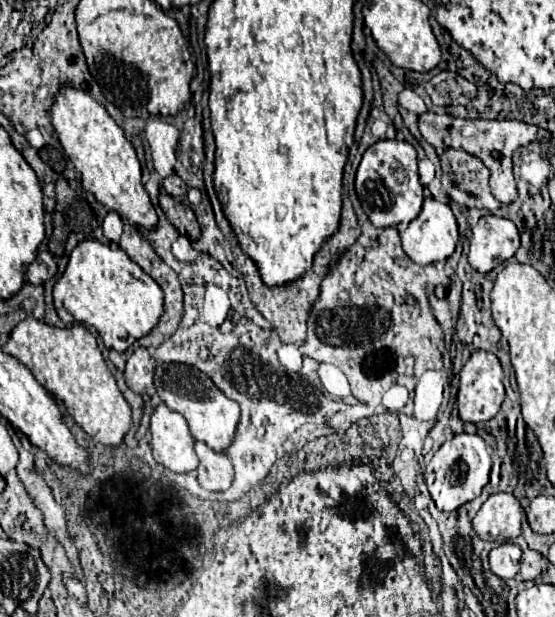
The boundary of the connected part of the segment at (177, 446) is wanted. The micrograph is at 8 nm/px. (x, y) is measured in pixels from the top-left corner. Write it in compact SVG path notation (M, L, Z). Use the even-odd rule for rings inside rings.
M160 403L150 419L152 453L154 459L174 473L188 473L198 467L194 453L194 439L188 431L186 419Z

